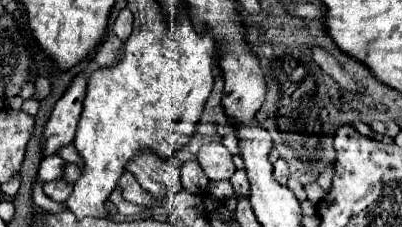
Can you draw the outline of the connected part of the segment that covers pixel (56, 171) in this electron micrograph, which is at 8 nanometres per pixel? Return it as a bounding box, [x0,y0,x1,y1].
[38,155,66,181]

